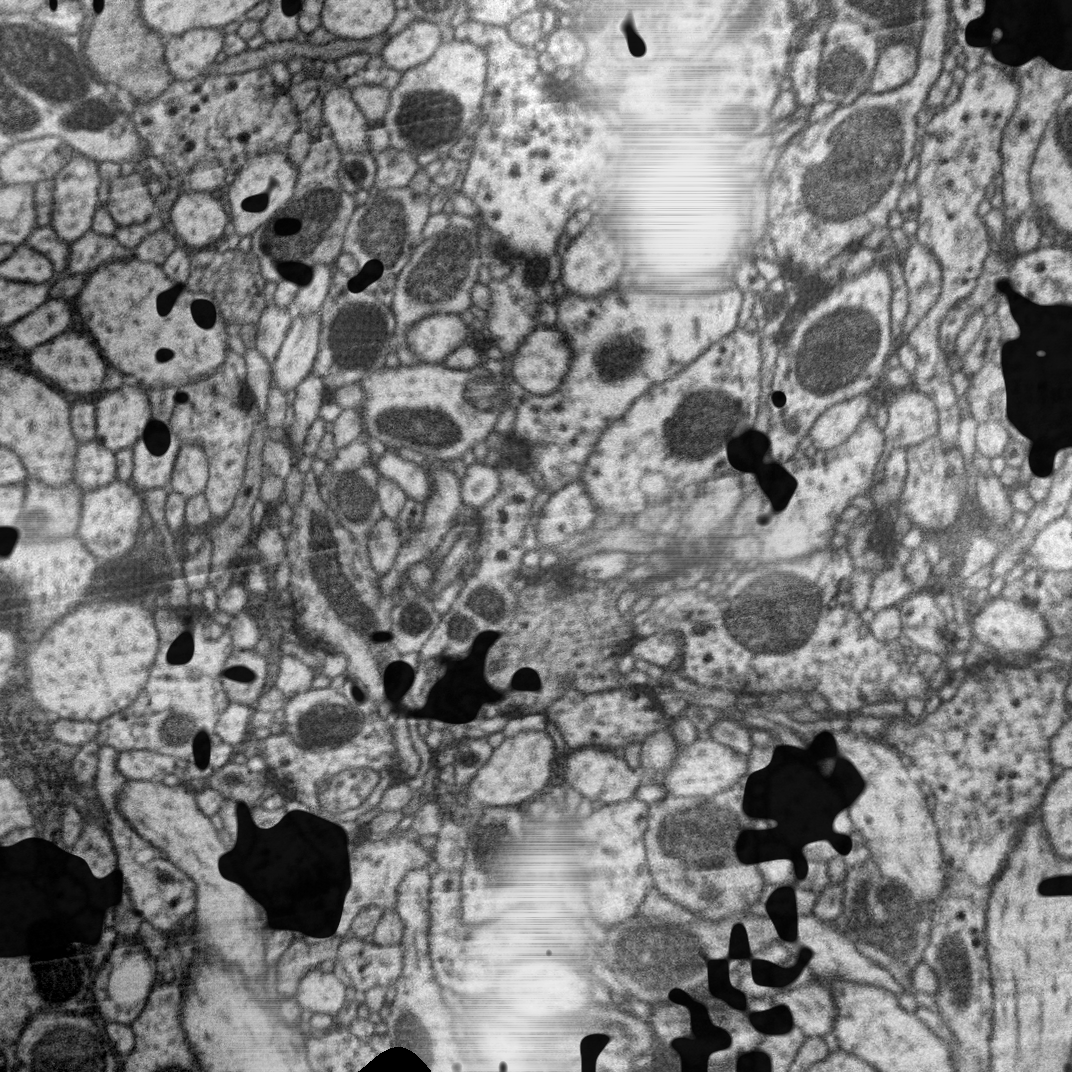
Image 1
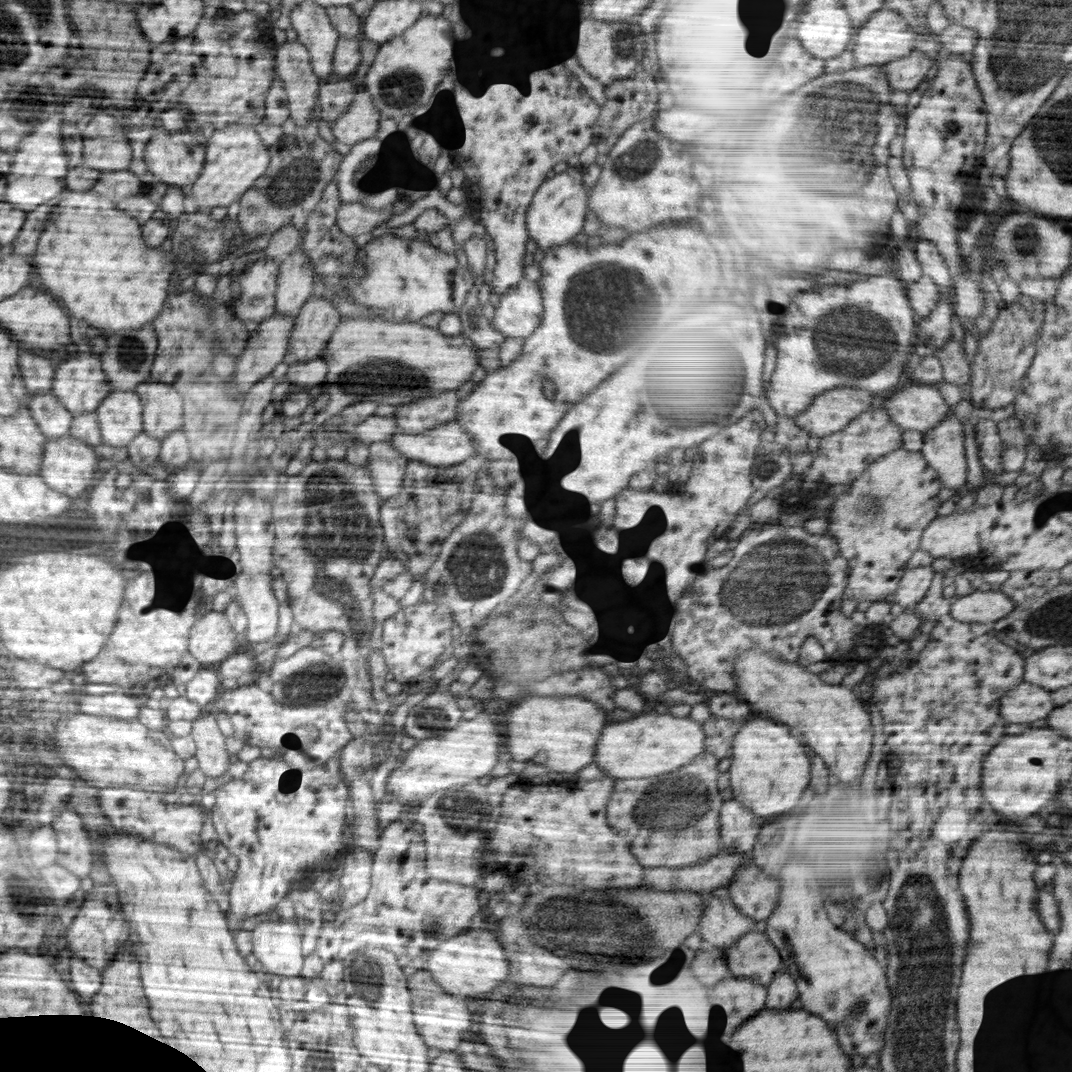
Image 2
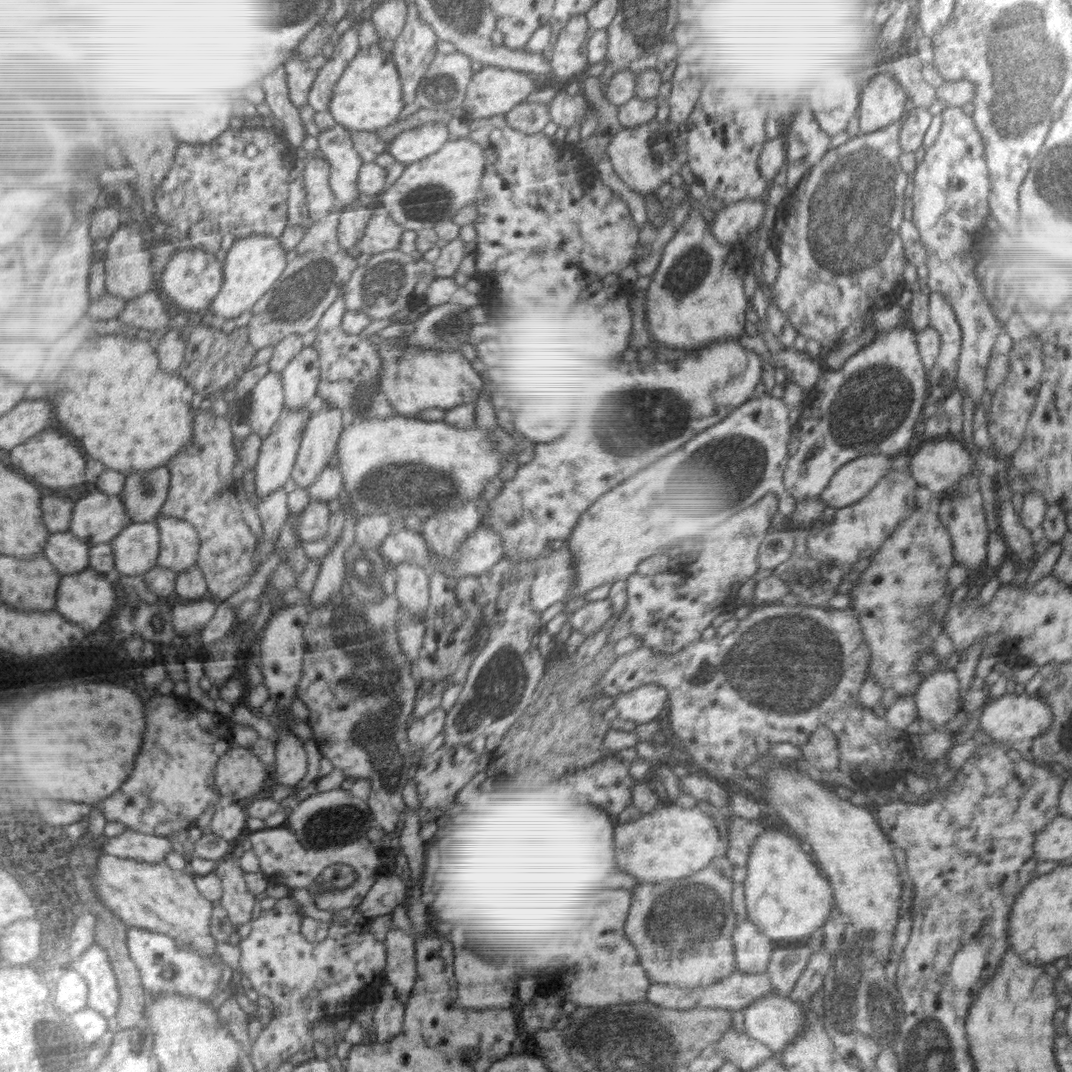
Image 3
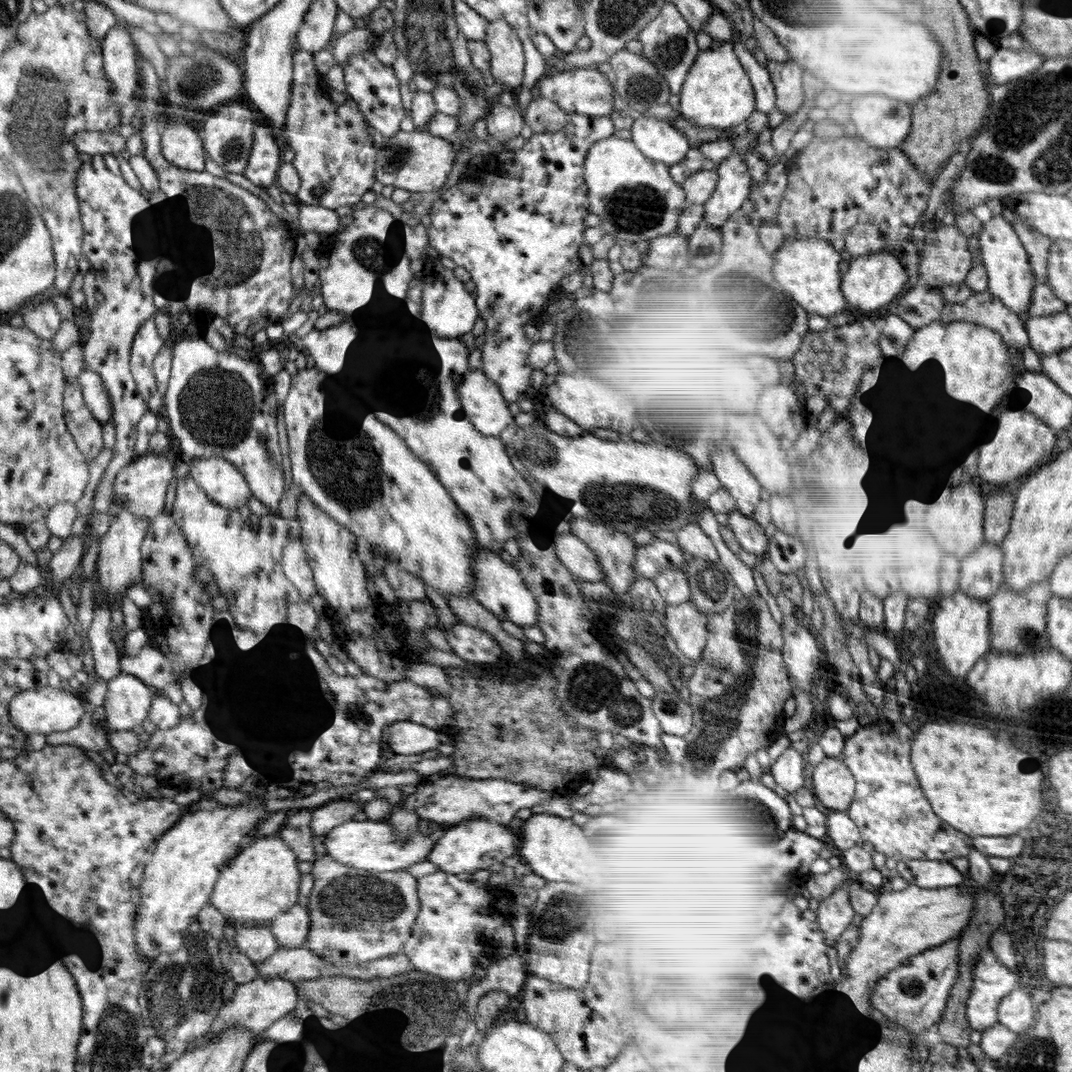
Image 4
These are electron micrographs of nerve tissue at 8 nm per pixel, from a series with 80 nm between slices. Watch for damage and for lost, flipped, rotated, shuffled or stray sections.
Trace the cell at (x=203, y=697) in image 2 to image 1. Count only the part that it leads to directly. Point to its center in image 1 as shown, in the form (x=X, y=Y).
(x=235, y=720)

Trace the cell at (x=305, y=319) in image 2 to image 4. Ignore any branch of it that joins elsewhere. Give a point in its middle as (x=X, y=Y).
(x=727, y=468)

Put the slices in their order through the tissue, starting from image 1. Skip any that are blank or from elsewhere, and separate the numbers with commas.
1, 4, 3, 2

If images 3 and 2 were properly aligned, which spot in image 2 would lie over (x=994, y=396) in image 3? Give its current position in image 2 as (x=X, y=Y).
(x=989, y=357)

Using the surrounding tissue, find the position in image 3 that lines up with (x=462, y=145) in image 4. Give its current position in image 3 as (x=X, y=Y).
(x=609, y=137)

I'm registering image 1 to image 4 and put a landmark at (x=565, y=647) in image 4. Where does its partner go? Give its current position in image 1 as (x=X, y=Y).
(x=510, y=567)

